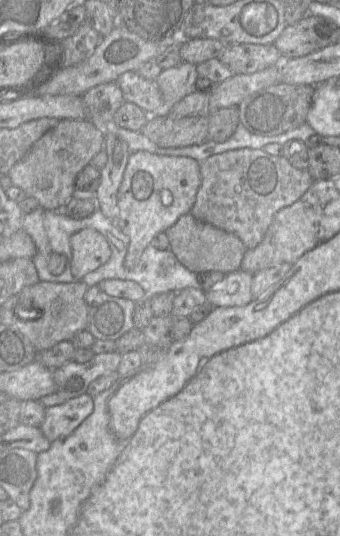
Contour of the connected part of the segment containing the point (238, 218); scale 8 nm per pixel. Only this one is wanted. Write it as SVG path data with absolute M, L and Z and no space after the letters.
M242 148L213 155L200 163L201 186L191 214L197 220L232 233L247 249L255 248L264 238L275 215L298 201L314 180L308 170L293 167L284 156L272 156L263 149Z

